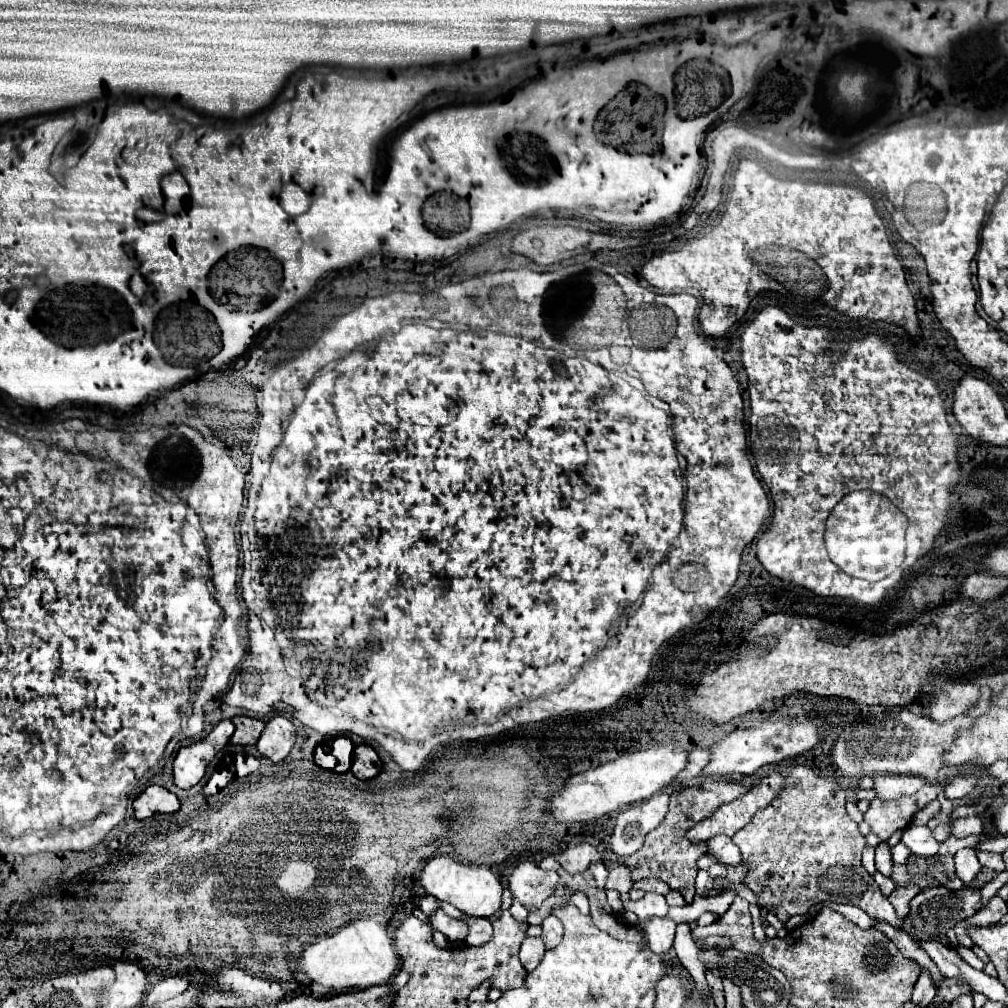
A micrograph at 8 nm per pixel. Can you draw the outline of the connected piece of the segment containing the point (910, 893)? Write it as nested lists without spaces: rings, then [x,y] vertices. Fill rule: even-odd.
[[[906,885],[906,887],[898,887],[888,895],[888,901],[894,905],[898,913],[906,913],[912,901],[912,897],[920,893],[920,889],[916,885]]]

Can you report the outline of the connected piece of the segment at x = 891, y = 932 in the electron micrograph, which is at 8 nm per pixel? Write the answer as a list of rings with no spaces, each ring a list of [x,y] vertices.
[[[876,921],[874,923],[874,927],[878,929],[878,931],[882,931],[882,933],[886,933],[894,943],[896,943],[896,947],[906,955],[906,957],[910,957],[912,961],[918,961],[920,963],[920,967],[924,967],[924,969],[930,969],[930,973],[932,973],[932,977],[934,977],[934,983],[936,985],[940,985],[942,983],[942,975],[938,973],[938,967],[930,961],[930,957],[928,955],[924,955],[924,951],[916,945],[916,941],[904,931],[904,929],[896,929],[896,927],[890,927],[888,923],[882,923],[882,921]]]

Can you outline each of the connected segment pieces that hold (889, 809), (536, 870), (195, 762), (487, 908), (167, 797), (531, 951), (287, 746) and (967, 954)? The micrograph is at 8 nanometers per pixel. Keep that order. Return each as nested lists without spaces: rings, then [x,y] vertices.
[[[930,783],[910,797],[900,797],[896,801],[874,799],[864,813],[864,821],[880,837],[880,841],[888,841],[894,831],[908,827],[912,815],[928,805],[930,799],[936,799],[936,787]]]
[[[520,863],[509,876],[507,888],[528,911],[532,911],[554,893],[556,881],[556,871],[544,871],[534,863]]]
[[[222,719],[202,741],[182,747],[174,759],[172,775],[174,785],[180,789],[194,787],[206,773],[206,766],[214,755],[230,741],[234,725],[230,719]]]
[[[432,857],[426,863],[420,881],[428,895],[434,895],[438,901],[454,905],[466,915],[492,917],[500,909],[500,897],[504,891],[500,883],[500,875],[492,873],[488,867],[462,865],[462,863],[456,863],[452,857]]]
[[[150,785],[134,801],[134,817],[136,819],[148,819],[154,813],[176,813],[178,809],[180,809],[178,797],[160,785]]]
[[[526,937],[526,939],[522,941],[522,947],[520,947],[520,961],[522,961],[522,967],[524,967],[526,971],[534,969],[534,967],[538,965],[538,961],[542,959],[544,951],[546,951],[546,949],[544,949],[544,943],[542,943],[540,937],[538,937],[538,939]]]
[[[276,715],[270,721],[266,721],[266,727],[260,739],[256,741],[256,749],[260,755],[278,763],[290,753],[294,739],[296,739],[296,729],[290,723],[290,719]]]
[[[960,948],[957,949],[960,956],[973,968],[977,970],[982,970],[984,967],[984,963],[974,954],[971,949],[968,948]]]

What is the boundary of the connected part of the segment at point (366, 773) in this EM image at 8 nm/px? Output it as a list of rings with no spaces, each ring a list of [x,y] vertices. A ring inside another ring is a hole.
[[[356,745],[352,753],[352,767],[350,771],[358,779],[372,779],[380,773],[382,763],[376,755],[376,751],[370,745]]]

